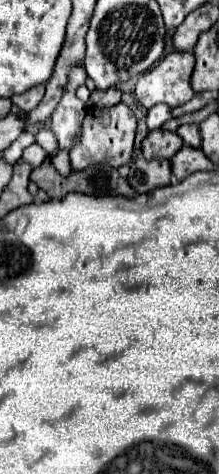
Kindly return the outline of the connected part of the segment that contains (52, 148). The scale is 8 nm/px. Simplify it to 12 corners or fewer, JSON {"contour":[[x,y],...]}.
{"contour":[[42,127],[36,135],[40,147],[50,155],[56,153],[56,139],[50,127]]}

